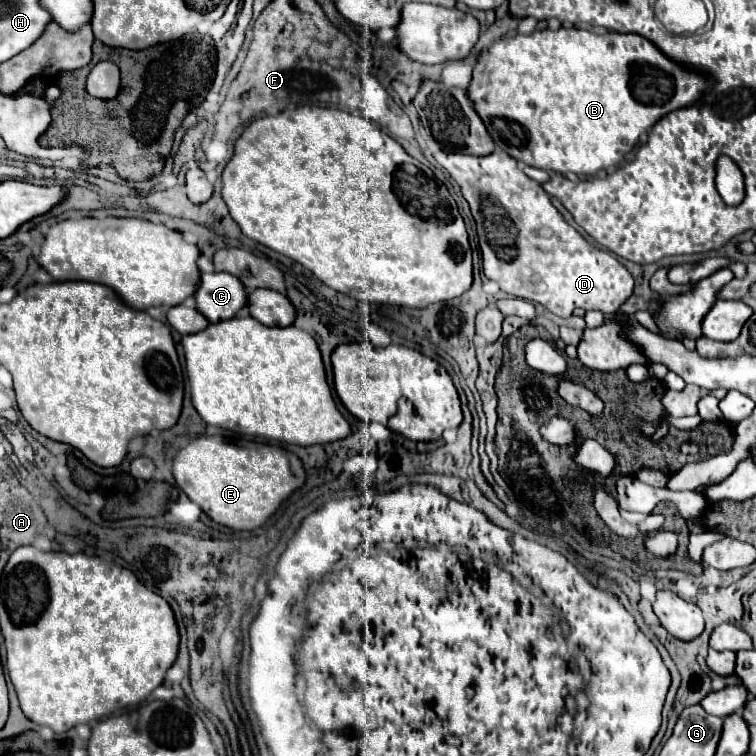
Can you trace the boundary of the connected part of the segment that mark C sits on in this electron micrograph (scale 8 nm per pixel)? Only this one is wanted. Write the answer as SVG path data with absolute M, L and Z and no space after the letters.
M228 273L202 275L200 287L194 297L198 311L210 323L232 319L248 299L242 281Z

